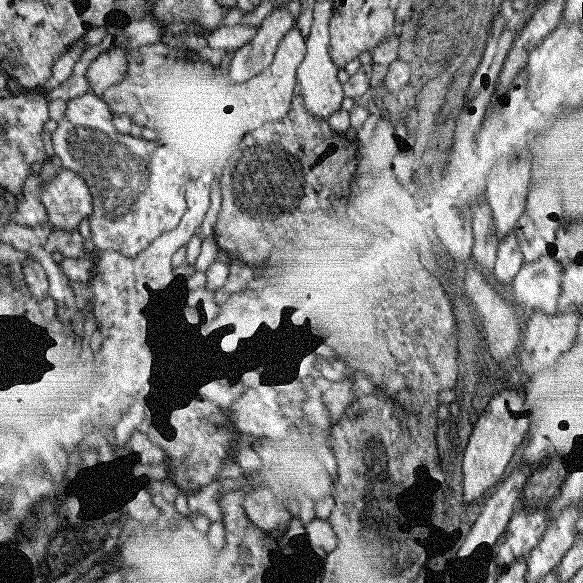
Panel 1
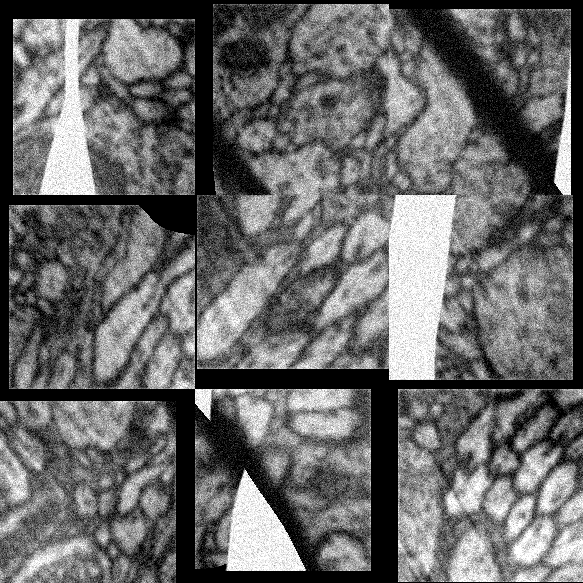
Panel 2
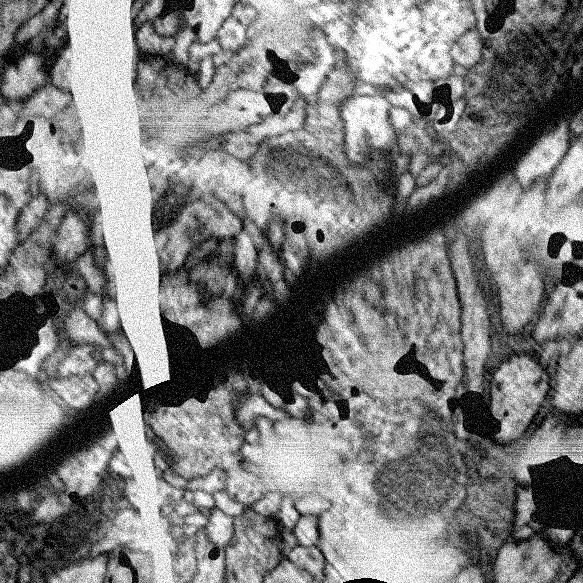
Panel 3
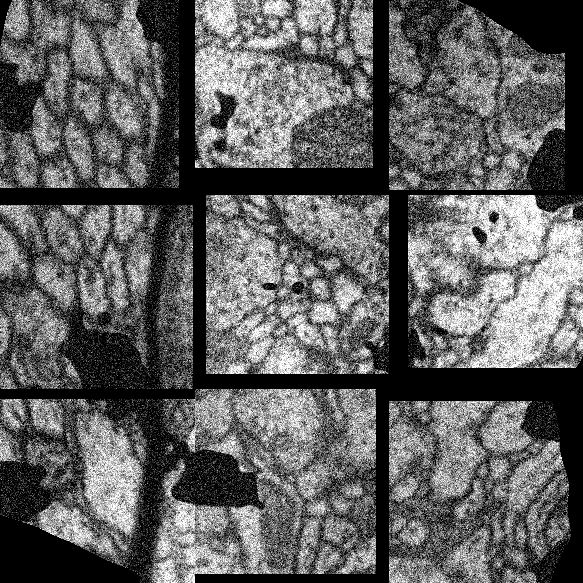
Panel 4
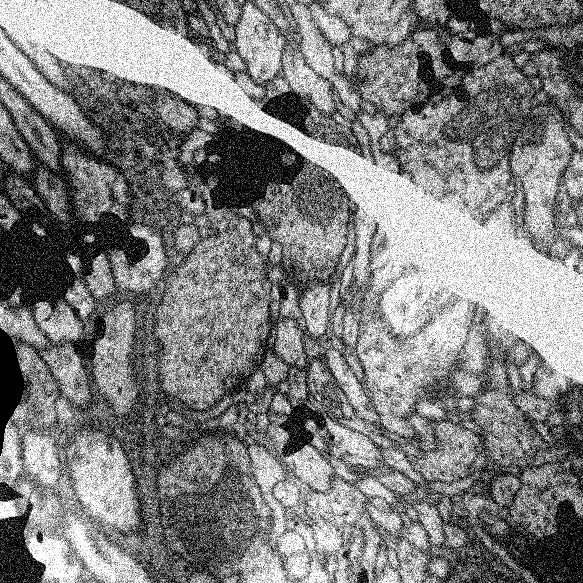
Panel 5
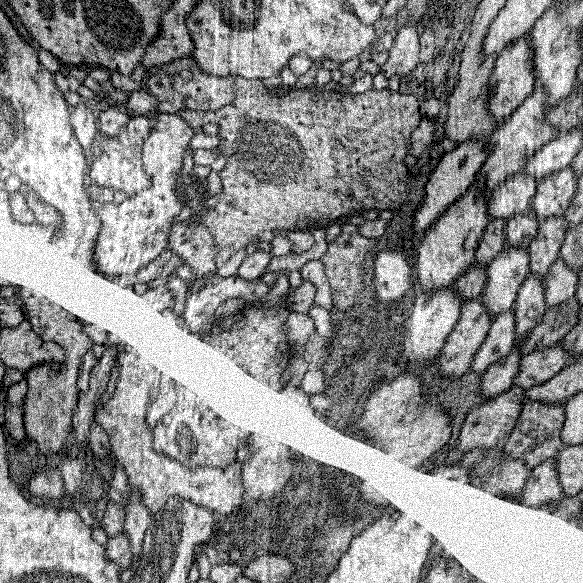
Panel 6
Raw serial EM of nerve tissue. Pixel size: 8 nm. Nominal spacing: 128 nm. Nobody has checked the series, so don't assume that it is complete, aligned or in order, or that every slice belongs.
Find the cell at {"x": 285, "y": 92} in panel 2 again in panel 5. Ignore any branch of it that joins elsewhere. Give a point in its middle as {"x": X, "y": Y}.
{"x": 429, "y": 0}

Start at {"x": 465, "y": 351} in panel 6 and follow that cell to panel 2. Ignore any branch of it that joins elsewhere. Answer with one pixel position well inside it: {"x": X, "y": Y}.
{"x": 498, "y": 501}

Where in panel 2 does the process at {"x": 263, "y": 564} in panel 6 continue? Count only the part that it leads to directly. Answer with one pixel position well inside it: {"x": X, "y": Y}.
{"x": 346, "y": 555}

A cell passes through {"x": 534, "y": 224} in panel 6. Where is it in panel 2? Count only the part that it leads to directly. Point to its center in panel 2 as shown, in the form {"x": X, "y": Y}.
{"x": 571, "y": 423}

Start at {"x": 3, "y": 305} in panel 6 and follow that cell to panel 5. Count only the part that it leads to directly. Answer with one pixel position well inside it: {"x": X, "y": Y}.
{"x": 580, "y": 178}

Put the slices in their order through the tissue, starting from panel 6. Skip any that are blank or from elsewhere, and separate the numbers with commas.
6, 4, 2, 5, 1, 3

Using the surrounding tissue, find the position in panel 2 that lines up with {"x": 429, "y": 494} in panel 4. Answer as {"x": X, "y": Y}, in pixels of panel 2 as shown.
{"x": 61, "y": 443}

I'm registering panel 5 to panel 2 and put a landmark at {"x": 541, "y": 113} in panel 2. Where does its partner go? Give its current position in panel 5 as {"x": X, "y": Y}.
{"x": 315, "y": 312}

